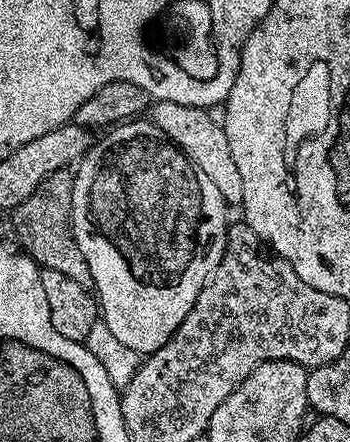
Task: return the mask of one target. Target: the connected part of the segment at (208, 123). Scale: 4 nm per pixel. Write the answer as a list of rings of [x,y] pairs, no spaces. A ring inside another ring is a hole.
[[[165,100],[155,101],[150,108],[150,123],[158,126],[158,130],[165,132],[174,143],[218,186],[218,194],[222,194],[225,204],[229,206],[243,205],[244,195],[242,194],[242,174],[230,155],[230,142],[226,142],[226,130],[219,119],[212,117],[213,113],[206,108],[195,108],[194,106],[178,106],[178,102],[166,102]]]

